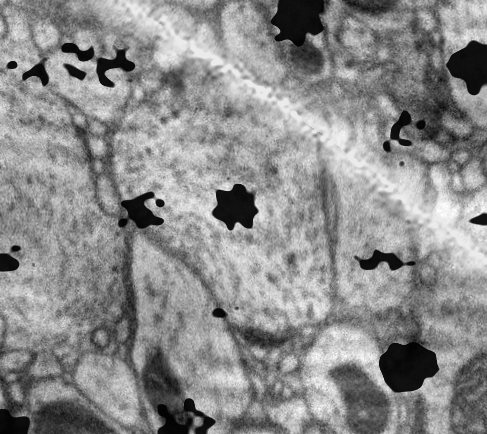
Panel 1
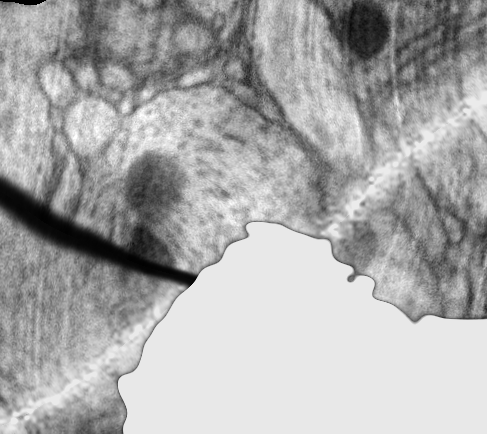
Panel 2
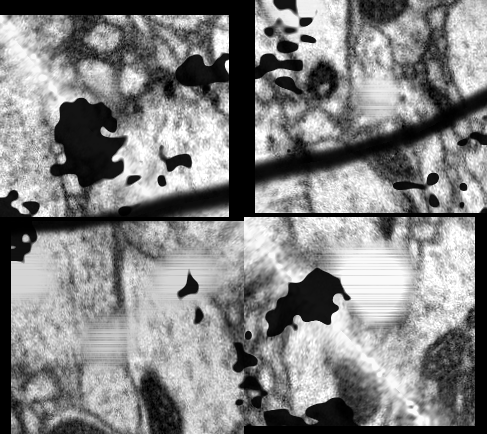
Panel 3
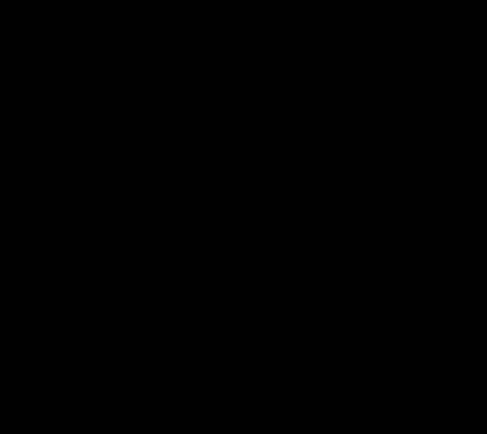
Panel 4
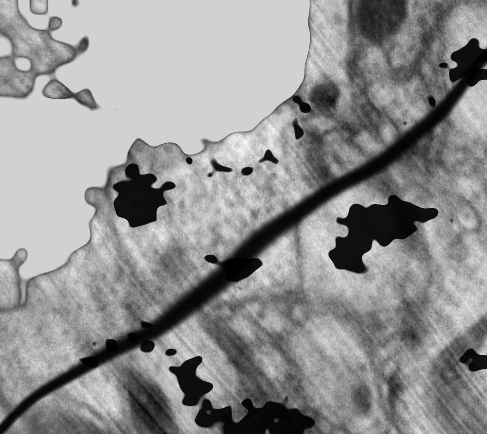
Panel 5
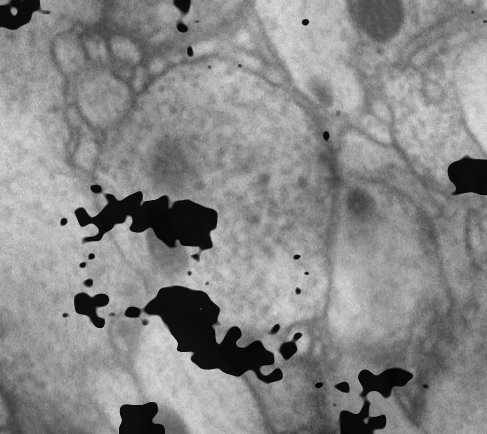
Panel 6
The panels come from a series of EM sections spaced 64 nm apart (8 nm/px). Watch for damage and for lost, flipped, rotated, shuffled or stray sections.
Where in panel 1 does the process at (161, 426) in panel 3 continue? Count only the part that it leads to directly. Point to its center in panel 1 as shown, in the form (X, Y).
(193, 388)

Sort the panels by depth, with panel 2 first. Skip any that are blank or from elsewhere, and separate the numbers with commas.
2, 6, 5, 3, 1

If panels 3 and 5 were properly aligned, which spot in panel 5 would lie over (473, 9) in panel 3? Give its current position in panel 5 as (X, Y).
(466, 12)

